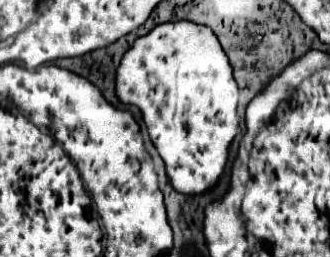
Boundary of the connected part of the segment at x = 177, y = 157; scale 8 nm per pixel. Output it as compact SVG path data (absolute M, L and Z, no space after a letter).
M186 20L158 24L146 36L140 36L124 54L116 72L116 94L122 102L142 110L148 134L158 154L166 162L166 172L172 186L182 194L202 194L216 184L224 172L228 146L238 132L238 86L232 78L230 62L208 26Z

